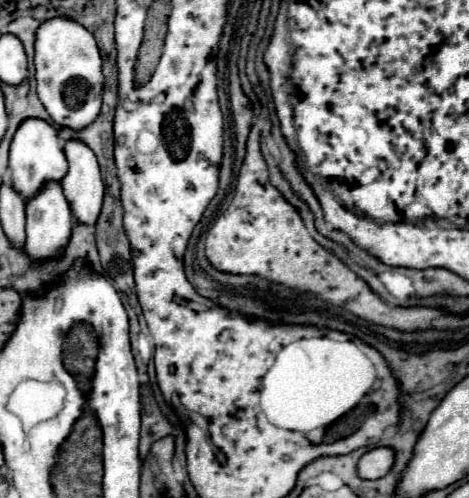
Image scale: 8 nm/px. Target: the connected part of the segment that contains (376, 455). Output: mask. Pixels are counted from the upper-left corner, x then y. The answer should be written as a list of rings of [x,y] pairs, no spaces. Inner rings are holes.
[[[375,447],[359,459],[357,471],[361,479],[381,479],[391,471],[393,463],[395,455],[391,447]]]

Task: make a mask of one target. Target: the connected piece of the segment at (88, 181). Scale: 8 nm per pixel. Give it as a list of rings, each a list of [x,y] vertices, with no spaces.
[[[69,139],[65,143],[65,157],[69,169],[65,179],[61,179],[65,197],[77,221],[93,225],[103,203],[103,181],[99,173],[99,163],[89,145],[79,139]]]

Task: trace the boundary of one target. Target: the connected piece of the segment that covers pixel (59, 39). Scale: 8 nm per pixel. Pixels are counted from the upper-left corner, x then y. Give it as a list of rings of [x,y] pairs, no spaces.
[[[53,17],[39,25],[35,37],[37,93],[51,119],[71,129],[83,129],[101,109],[103,59],[89,29],[69,17]]]

